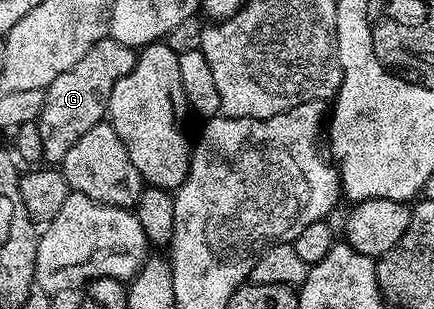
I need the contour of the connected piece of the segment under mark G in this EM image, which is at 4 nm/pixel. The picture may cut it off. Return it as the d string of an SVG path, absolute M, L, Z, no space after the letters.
M110 38L97 42L77 66L69 66L65 74L53 78L51 85L43 94L43 109L38 118L41 130L41 146L43 160L48 165L62 165L65 154L73 147L73 142L85 134L85 130L93 130L107 114L109 94L113 94L113 86L129 74L135 65L136 49L125 46L121 42Z

